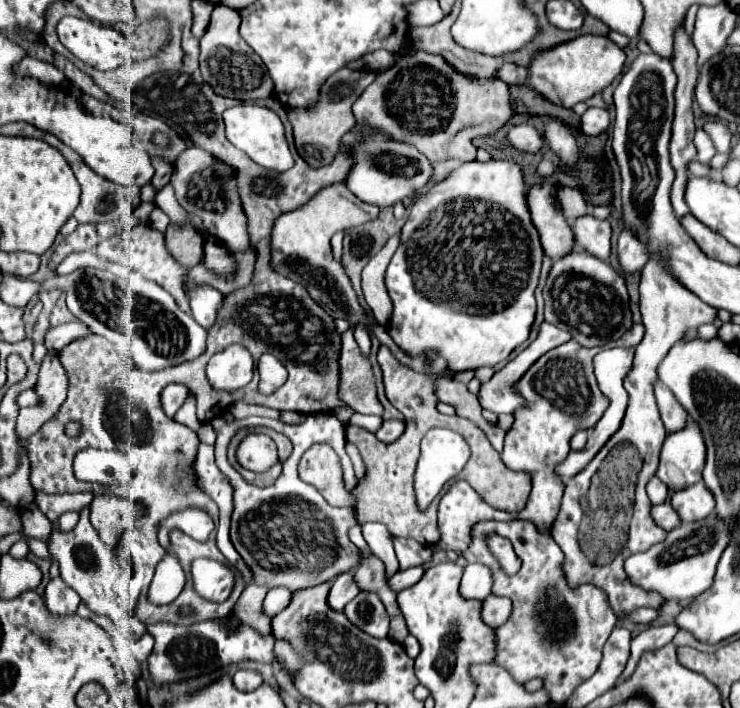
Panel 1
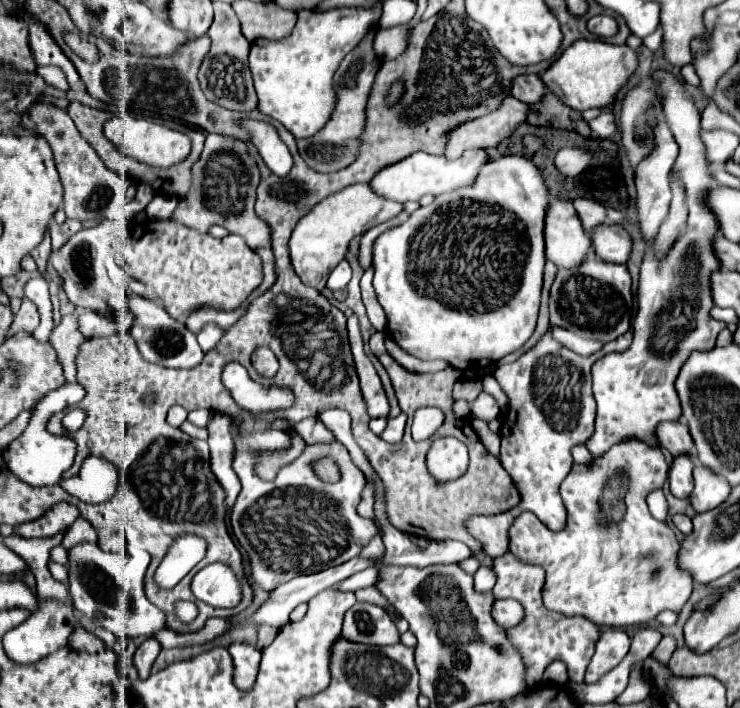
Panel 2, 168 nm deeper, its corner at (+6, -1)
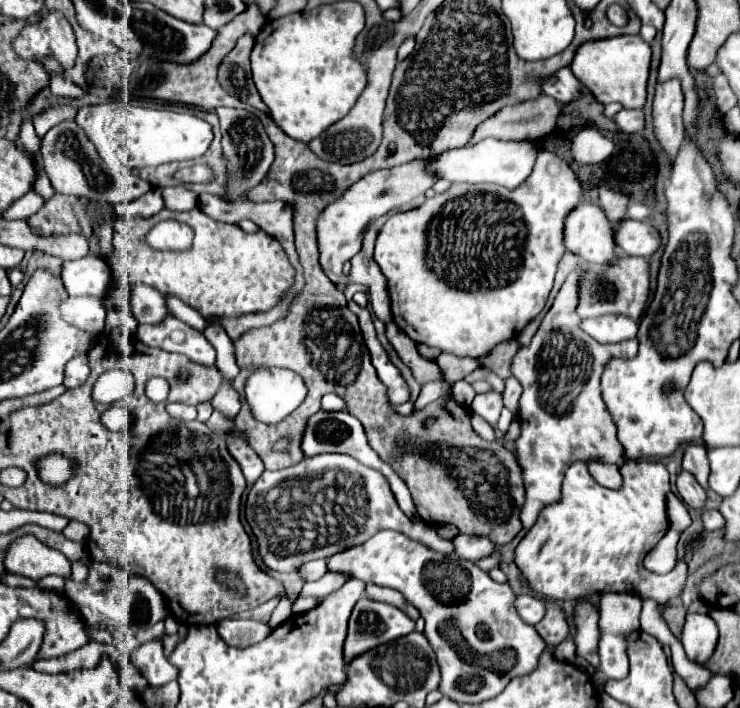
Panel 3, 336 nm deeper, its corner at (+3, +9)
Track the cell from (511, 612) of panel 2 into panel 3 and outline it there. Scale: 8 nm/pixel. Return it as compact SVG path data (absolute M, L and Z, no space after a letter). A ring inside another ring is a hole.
M519 594L515 598L515 610L523 618L523 622L527 622L527 624L539 622L543 618L543 614L545 614L543 602L537 600L535 596L529 596L529 594Z

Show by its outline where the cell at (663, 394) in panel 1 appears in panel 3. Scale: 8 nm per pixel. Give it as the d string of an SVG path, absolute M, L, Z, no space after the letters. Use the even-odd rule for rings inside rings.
M689 444L683 454L683 470L691 472L697 482L707 488L707 474L709 474L709 462L707 462L707 448L701 448L699 444Z

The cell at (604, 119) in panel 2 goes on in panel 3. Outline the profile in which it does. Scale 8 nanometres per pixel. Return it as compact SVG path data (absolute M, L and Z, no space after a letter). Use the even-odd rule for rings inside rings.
M619 110L615 116L613 116L613 122L617 124L617 128L621 132L639 132L643 130L643 124L645 124L645 116L643 116L643 110Z

